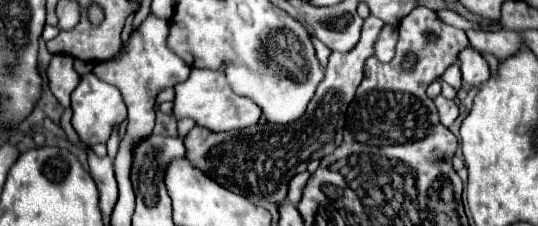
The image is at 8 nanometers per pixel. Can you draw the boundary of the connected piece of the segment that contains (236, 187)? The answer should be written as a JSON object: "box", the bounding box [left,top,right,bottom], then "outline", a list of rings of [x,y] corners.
{"box":[185,17,385,203],"outline":[[[367,17],[363,23],[363,33],[359,43],[349,53],[333,51],[329,55],[329,63],[325,67],[325,79],[319,83],[315,97],[311,99],[305,115],[289,125],[253,125],[239,131],[211,133],[207,129],[193,127],[185,137],[185,159],[197,167],[201,173],[217,181],[219,185],[247,197],[259,201],[281,203],[287,197],[287,185],[297,175],[307,171],[309,161],[323,159],[331,155],[343,141],[345,113],[349,103],[355,97],[359,83],[363,81],[363,65],[375,53],[373,45],[377,43],[379,31],[385,23],[377,17]]]}

